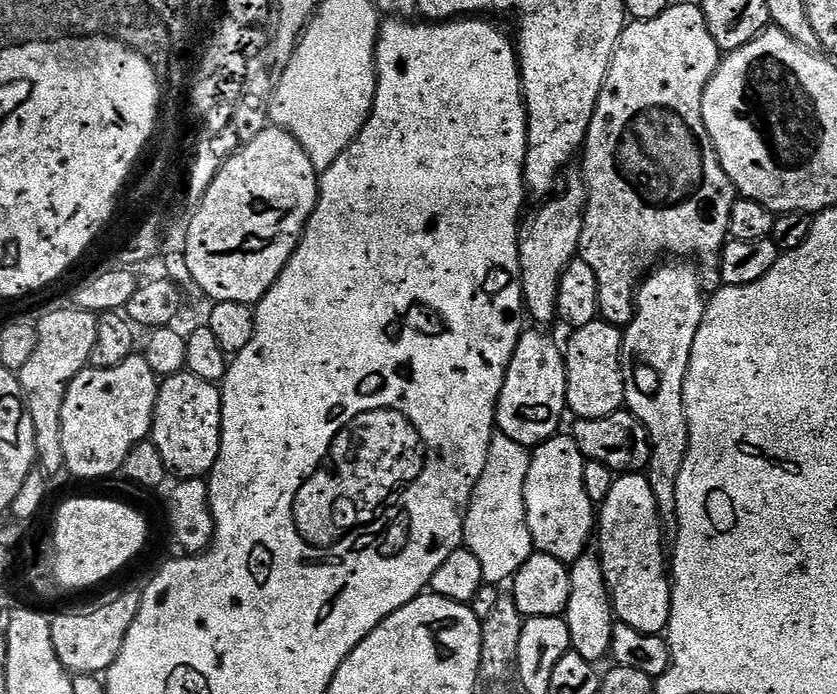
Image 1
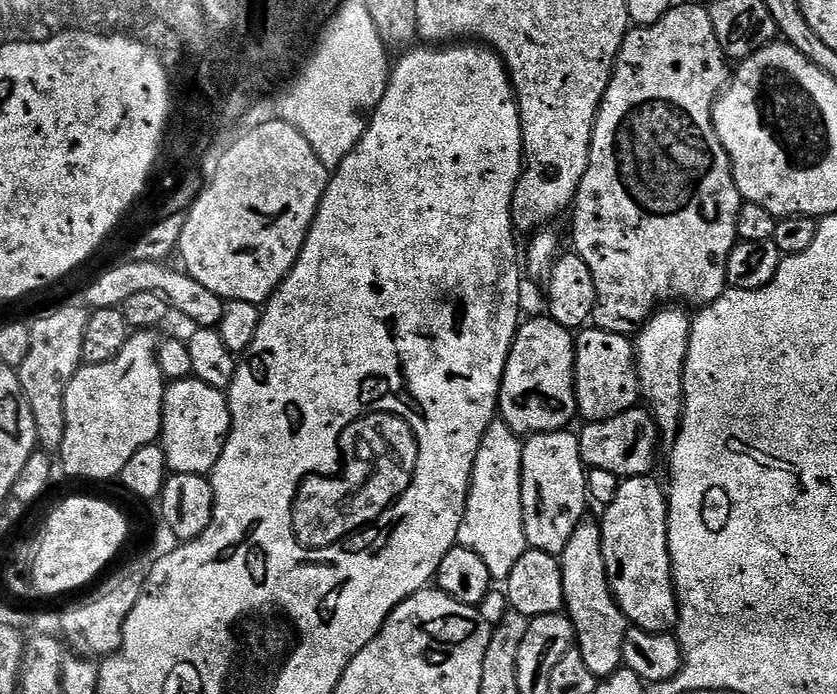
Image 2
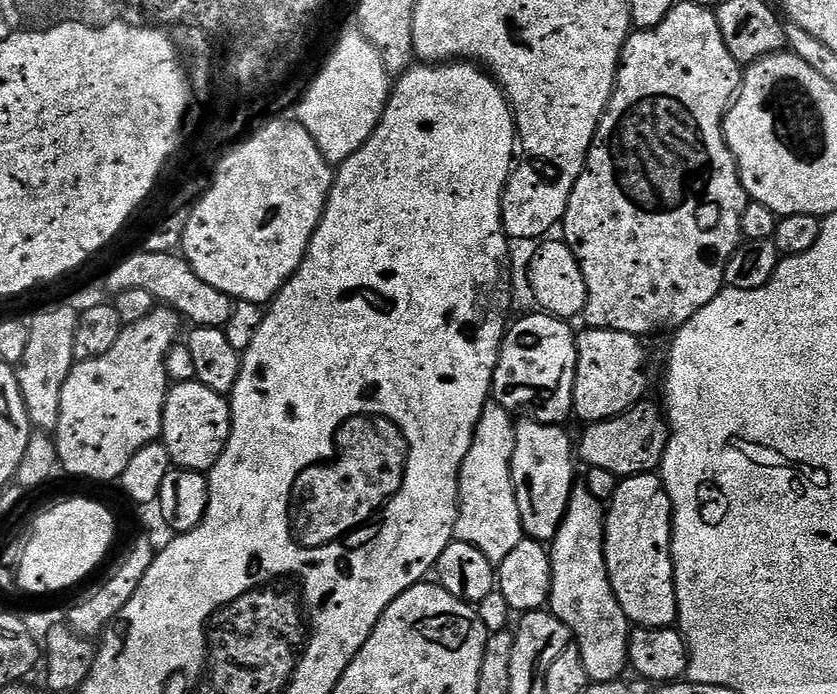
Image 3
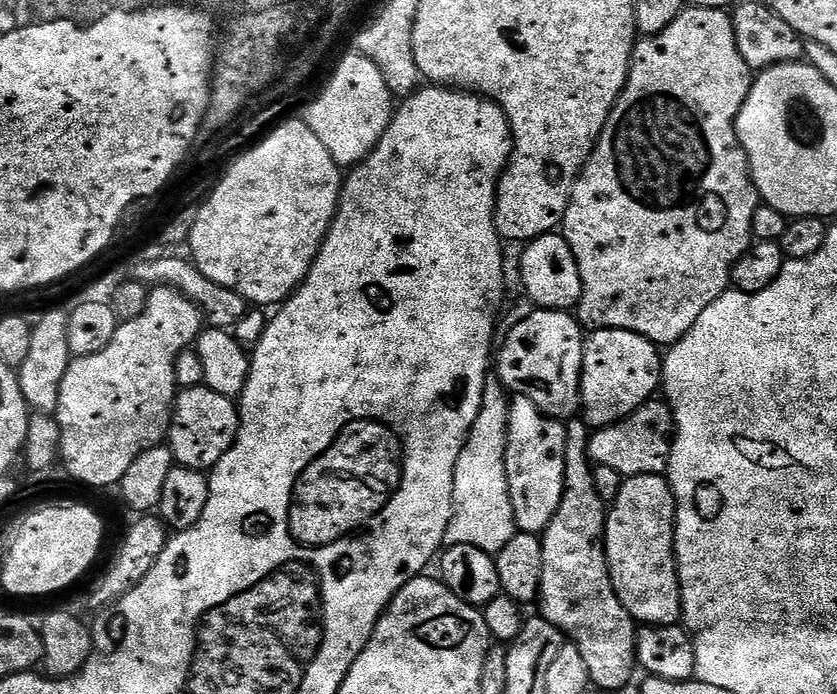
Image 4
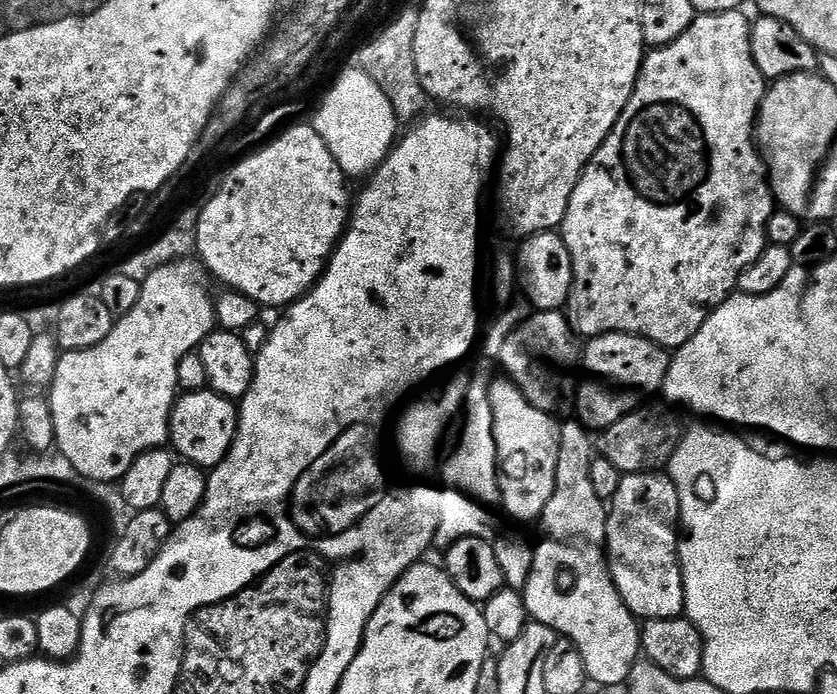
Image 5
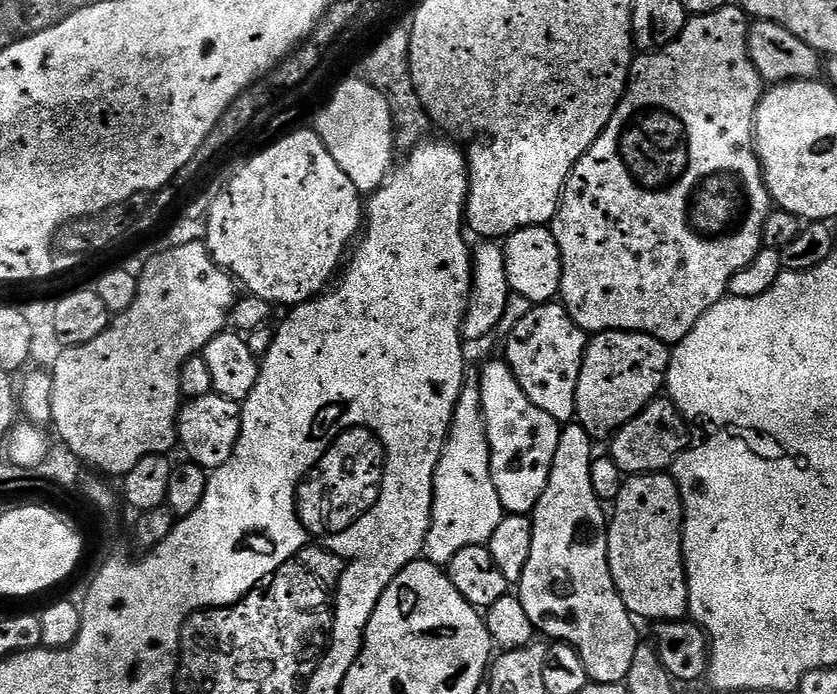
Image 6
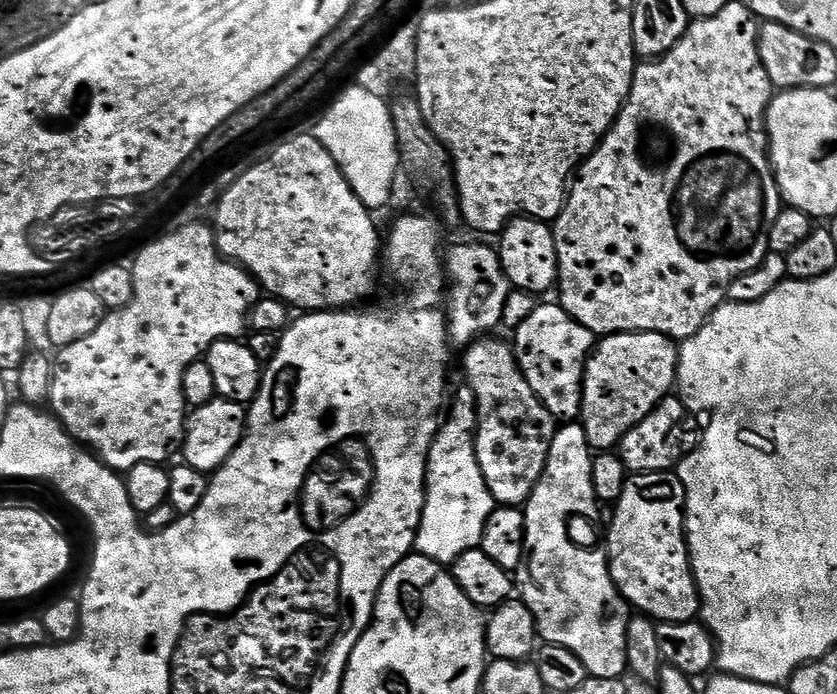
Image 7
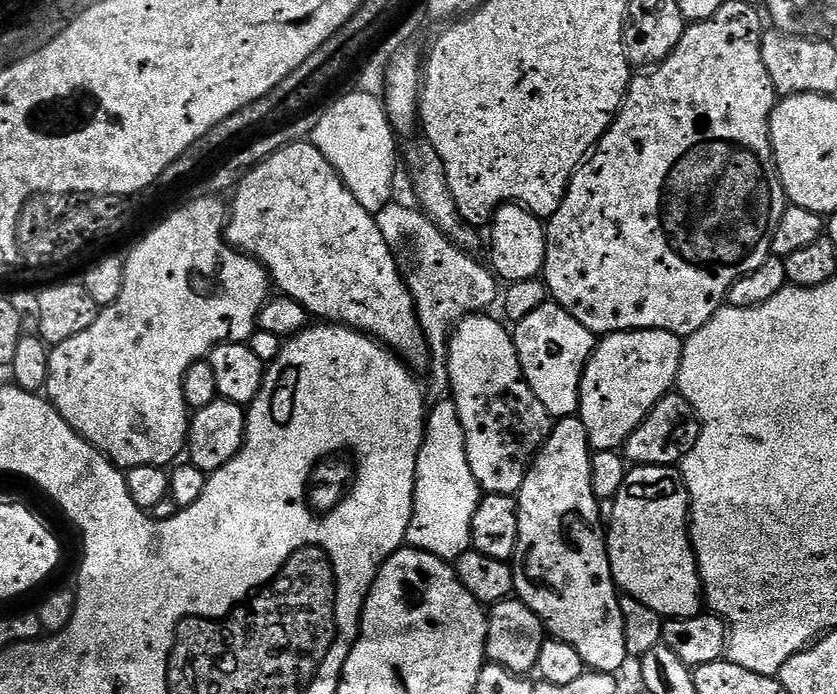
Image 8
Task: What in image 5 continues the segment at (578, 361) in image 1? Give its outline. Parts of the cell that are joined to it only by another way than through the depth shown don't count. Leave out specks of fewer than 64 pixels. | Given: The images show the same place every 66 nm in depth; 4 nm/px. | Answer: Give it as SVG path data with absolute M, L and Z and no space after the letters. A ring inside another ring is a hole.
M606 332L603 336L593 336L587 341L582 352L582 379L574 401L574 412L577 412L579 423L589 430L609 428L618 418L630 414L641 407L649 398L661 391L668 373L669 353L645 336L632 336L629 332Z

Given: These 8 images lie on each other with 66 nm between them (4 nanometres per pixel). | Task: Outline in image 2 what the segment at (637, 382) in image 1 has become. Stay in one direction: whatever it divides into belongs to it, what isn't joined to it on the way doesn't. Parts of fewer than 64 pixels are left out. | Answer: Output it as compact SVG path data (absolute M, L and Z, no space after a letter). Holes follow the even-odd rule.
M664 306L653 312L652 317L635 333L636 371L640 377L640 395L646 401L656 425L665 437L675 437L680 430L680 419L684 417L684 363L688 357L688 343L692 333L693 317L683 312L680 306Z

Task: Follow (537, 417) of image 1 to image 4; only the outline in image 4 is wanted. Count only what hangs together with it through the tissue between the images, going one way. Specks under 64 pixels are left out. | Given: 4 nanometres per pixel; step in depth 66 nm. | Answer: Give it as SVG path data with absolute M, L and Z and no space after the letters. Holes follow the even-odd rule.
M536 310L525 321L514 325L504 344L499 345L494 356L495 379L509 393L530 398L544 415L567 421L581 411L580 375L585 339L585 329L571 311Z

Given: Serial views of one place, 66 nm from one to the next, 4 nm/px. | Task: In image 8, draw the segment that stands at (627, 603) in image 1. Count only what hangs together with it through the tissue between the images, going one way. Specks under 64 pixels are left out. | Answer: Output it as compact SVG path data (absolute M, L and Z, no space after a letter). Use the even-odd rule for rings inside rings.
M662 466L633 467L631 471L629 471L626 482L622 482L622 490L618 490L616 499L611 501L610 508L612 508L612 524L610 520L610 527L607 529L606 539L608 542L608 561L610 562L610 570L612 571L612 579L615 580L617 589L619 589L619 591L625 596L633 596L634 598L638 598L638 602L643 602L645 606L650 606L650 610L654 610L659 616L663 616L669 620L677 620L678 618L694 618L695 616L701 615L702 585L700 582L700 567L698 566L698 562L696 561L696 551L692 549L692 537L690 535L690 501L688 499L688 487L686 486L686 482L684 481L681 469L676 466L669 466L667 468L663 468Z

